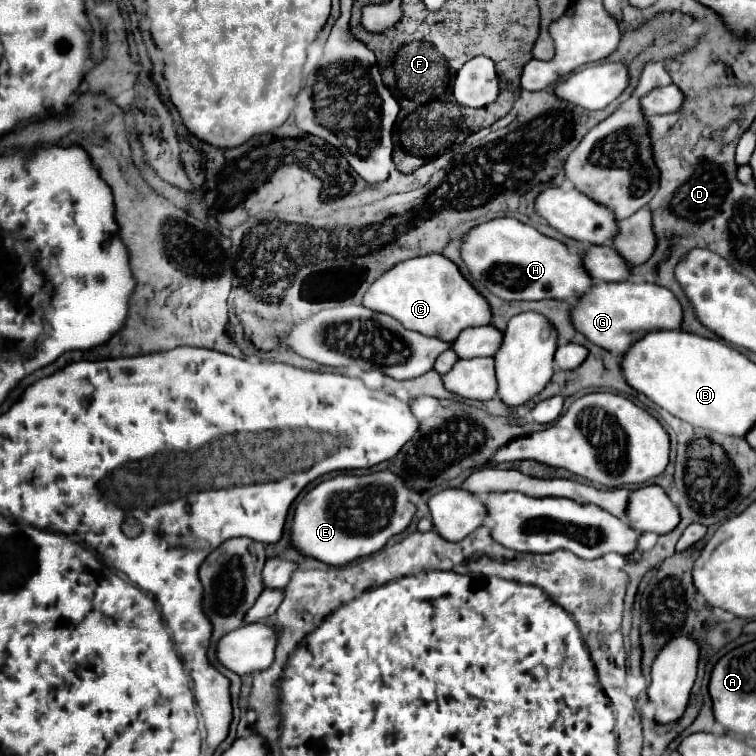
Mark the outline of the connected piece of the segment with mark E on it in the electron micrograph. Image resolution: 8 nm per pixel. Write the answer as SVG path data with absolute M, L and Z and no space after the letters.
M388 470L368 476L342 474L328 478L298 502L290 526L290 542L302 556L328 566L344 566L362 556L370 556L378 552L390 536L408 528L416 512L410 494L410 488Z

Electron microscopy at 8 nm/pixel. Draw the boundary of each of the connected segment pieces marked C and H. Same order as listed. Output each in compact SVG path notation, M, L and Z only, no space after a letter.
M442 254L412 258L386 270L364 294L362 306L396 318L408 330L444 342L452 342L464 328L490 324L490 308L486 308L484 298L466 282L458 266Z
M494 218L474 226L462 236L460 256L474 282L502 300L576 300L590 288L592 280L582 268L582 258L570 254L566 246L554 238L540 234L536 228L516 218Z

